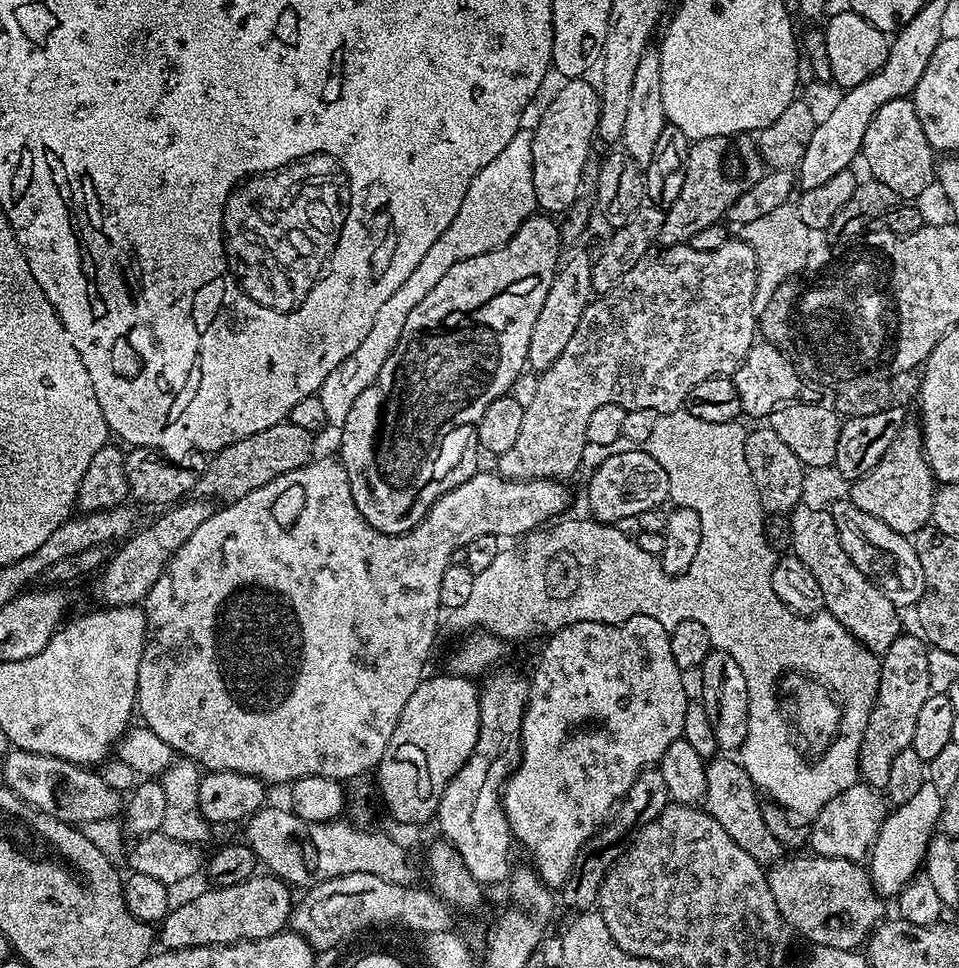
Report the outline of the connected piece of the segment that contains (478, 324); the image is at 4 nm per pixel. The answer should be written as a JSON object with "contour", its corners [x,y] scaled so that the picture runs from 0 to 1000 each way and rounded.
{"contour":[[[556,221],[548,229],[544,229],[540,239],[522,256],[516,256],[507,262],[498,262],[494,267],[486,267],[482,271],[473,271],[473,275],[469,275],[469,279],[461,283],[457,295],[453,295],[453,300],[448,300],[448,304],[444,304],[444,308],[440,308],[440,312],[436,312],[436,316],[428,320],[428,325],[423,327],[423,337],[419,337],[419,349],[415,349],[415,357],[411,357],[407,370],[398,374],[398,382],[394,382],[394,390],[390,390],[390,395],[386,395],[386,399],[382,399],[382,403],[373,407],[365,429],[361,431],[359,441],[352,446],[355,450],[352,474],[363,491],[365,506],[369,510],[369,523],[373,523],[377,535],[382,535],[382,539],[390,543],[390,548],[408,554],[425,550],[432,543],[436,543],[440,535],[444,535],[444,531],[461,510],[486,498],[498,487],[496,474],[503,471],[496,443],[498,432],[503,432],[507,419],[511,419],[515,411],[533,406],[534,396],[541,390],[542,383],[547,383],[553,362],[553,345],[557,345],[557,333],[561,333],[561,323],[565,321],[565,316],[569,316],[569,304],[574,304],[574,291],[583,274],[585,259],[583,230],[575,222]]]}

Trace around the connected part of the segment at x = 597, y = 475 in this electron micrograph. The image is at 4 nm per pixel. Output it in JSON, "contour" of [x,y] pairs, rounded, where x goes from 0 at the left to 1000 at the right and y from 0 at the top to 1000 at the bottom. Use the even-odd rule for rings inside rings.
{"contour":[[[663,462],[655,468],[634,471],[627,480],[616,485],[613,496],[613,525],[616,536],[635,543],[645,542],[645,537],[658,538],[674,527],[682,527],[698,515],[694,486],[682,477],[674,465]]]}

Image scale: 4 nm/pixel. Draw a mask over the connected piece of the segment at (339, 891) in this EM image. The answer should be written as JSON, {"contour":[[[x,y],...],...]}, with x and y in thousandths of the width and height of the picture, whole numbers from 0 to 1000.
{"contour":[[[363,903],[326,913],[306,935],[301,956],[332,983],[349,980],[357,971],[388,957],[411,955],[448,966],[472,958],[470,935],[449,918],[403,911],[390,903]]]}

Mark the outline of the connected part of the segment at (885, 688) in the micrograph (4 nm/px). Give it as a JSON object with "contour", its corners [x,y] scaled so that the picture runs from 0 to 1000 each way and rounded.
{"contour":[[[940,655],[918,678],[918,701],[903,736],[901,761],[897,768],[897,806],[909,814],[922,816],[928,791],[941,775],[951,772],[953,749],[966,721],[972,718],[968,688],[968,670],[962,656]]]}

